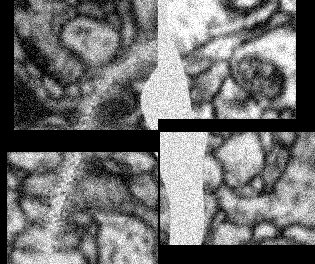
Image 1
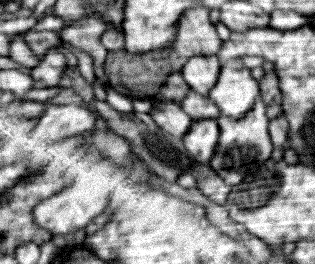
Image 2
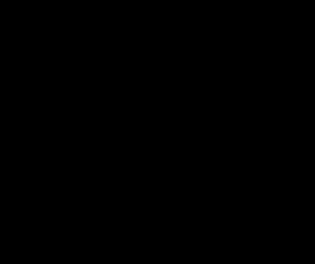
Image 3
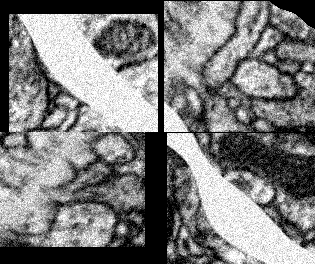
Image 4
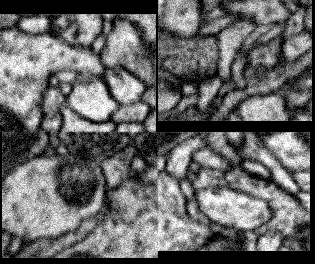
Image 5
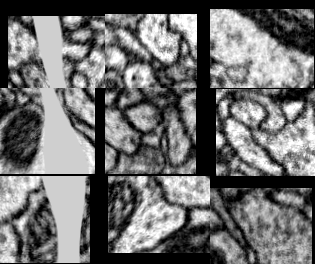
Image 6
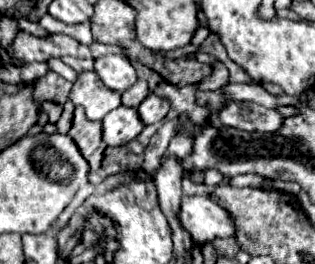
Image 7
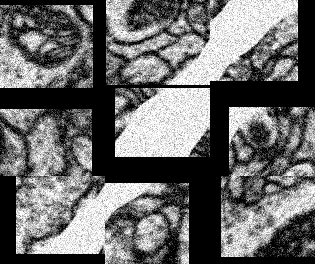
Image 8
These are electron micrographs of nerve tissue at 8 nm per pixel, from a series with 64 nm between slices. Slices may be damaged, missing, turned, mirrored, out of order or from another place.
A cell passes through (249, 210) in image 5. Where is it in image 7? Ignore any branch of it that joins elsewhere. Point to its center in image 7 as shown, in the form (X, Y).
(201, 218)

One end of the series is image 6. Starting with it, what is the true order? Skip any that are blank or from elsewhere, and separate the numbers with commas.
6, 8, 7, 4, 1, 2, 5

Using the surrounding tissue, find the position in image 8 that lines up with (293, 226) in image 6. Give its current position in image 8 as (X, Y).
(52, 218)

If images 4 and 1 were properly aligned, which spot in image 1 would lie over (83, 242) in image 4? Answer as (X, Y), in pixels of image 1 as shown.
(123, 253)

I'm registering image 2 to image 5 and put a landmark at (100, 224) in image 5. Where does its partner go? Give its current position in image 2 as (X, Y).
(221, 232)

